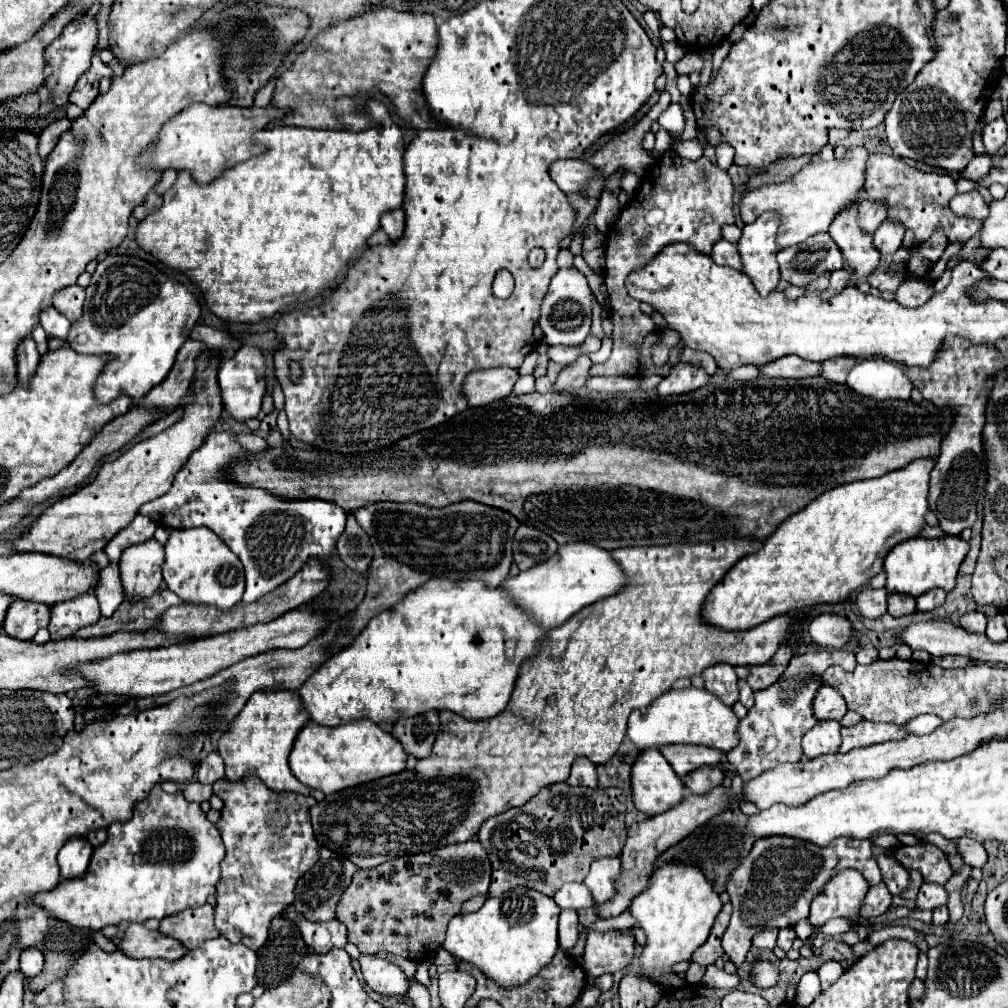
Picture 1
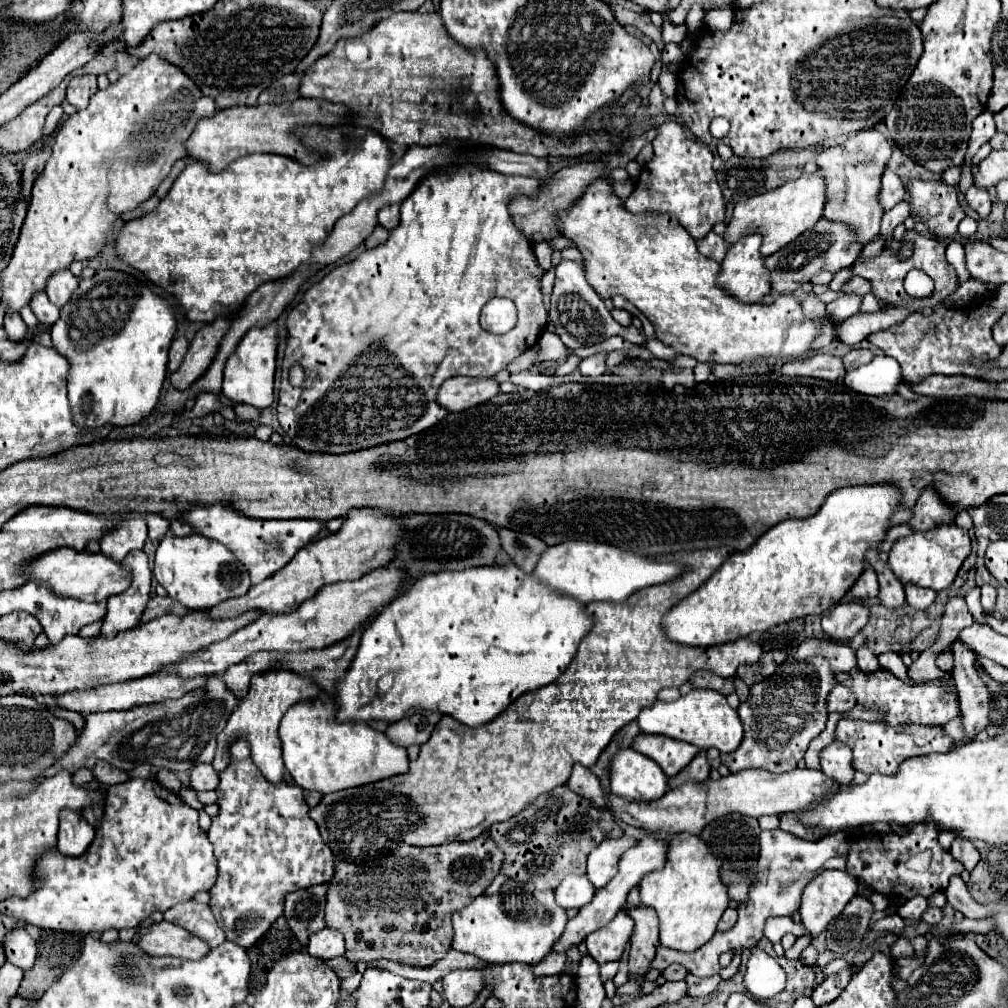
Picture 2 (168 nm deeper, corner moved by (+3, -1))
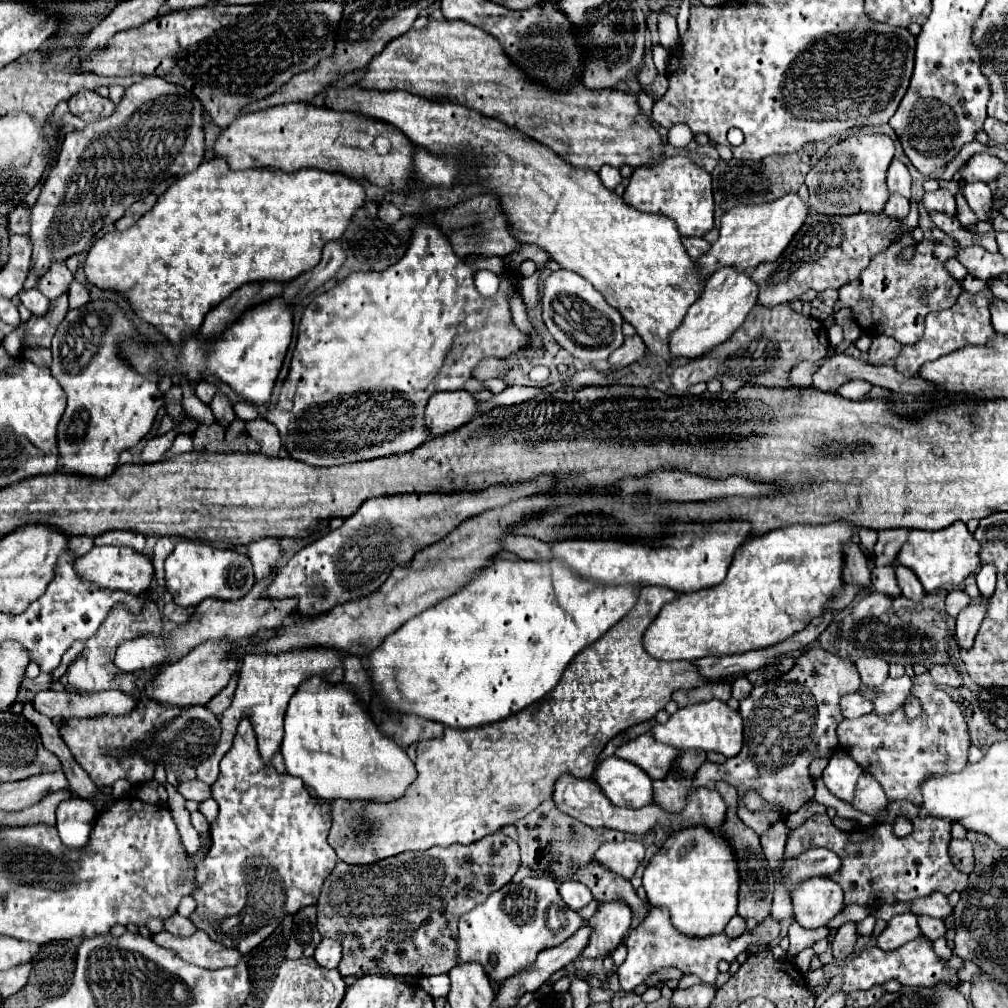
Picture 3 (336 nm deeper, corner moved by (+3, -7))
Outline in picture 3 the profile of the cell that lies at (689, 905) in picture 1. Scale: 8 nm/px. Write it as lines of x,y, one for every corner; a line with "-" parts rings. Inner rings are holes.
681,829
681,833
671,833
663,847
655,853
643,873
643,887
647,891
651,905
663,905
671,913
671,923
687,935
693,937
707,937
713,933
721,933
729,919
737,915
737,891
739,891
739,877
737,877
737,863
733,861
733,849
729,849
729,841
721,841
709,829

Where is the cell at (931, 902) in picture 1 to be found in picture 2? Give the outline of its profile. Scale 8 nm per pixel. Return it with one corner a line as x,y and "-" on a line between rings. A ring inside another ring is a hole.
915,895
911,899
907,899
899,909
897,913
903,917
903,919
911,919
911,921
919,921
923,911
929,907
929,899
923,897
923,895

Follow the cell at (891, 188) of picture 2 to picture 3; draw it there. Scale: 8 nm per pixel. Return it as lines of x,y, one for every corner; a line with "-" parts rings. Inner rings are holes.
893,159
891,165
889,165
889,171
887,171
887,187
889,187
891,193
899,193
899,195
909,197
909,191
911,191
911,175
909,175
907,167
899,159

